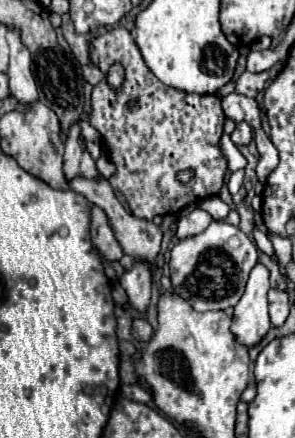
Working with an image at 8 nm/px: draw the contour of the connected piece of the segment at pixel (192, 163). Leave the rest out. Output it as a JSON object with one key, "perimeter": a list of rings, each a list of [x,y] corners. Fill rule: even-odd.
{"perimeter":[[[122,26],[98,36],[90,52],[90,60],[96,60],[104,74],[114,64],[122,64],[124,68],[124,80],[118,90],[106,78],[94,86],[90,124],[100,132],[102,146],[116,166],[108,182],[114,190],[122,192],[132,214],[152,220],[154,216],[180,214],[190,204],[218,196],[228,170],[226,156],[220,150],[226,120],[222,100],[214,94],[184,94],[182,90],[164,86],[148,70],[136,40]],[[182,170],[194,172],[188,184],[176,178]]]}

